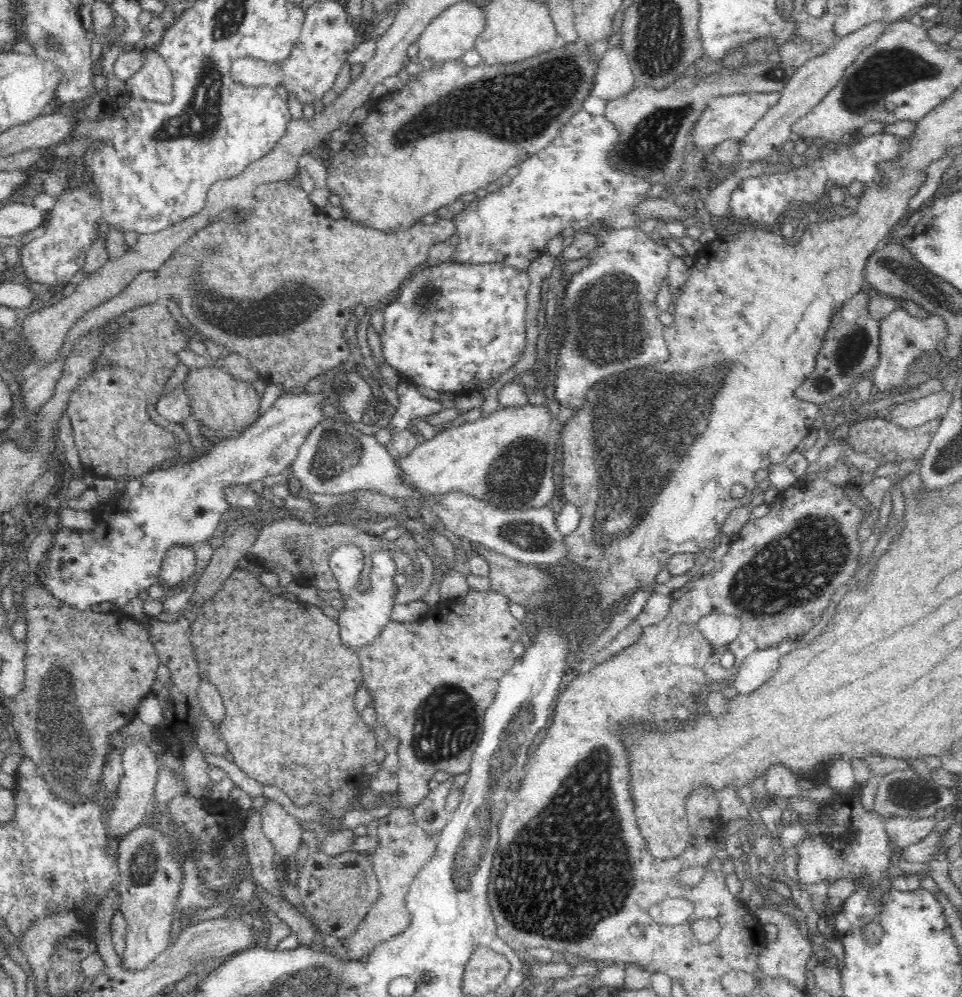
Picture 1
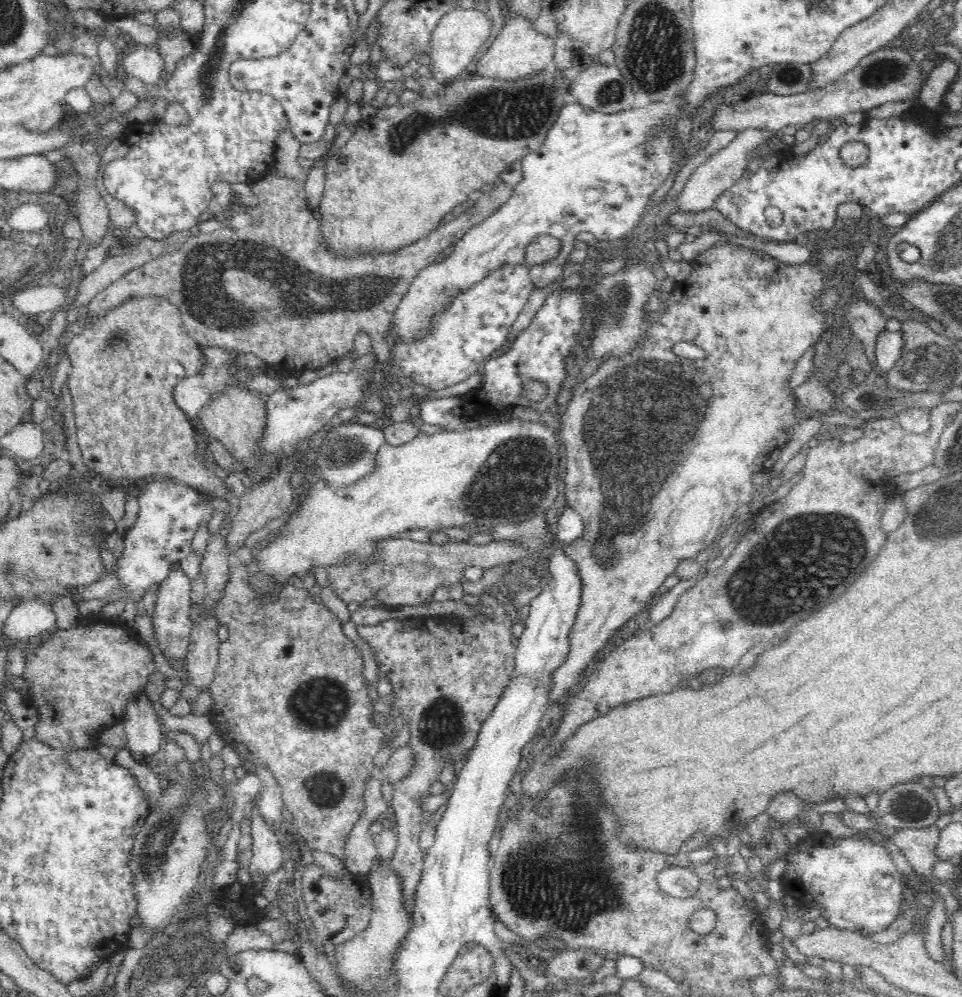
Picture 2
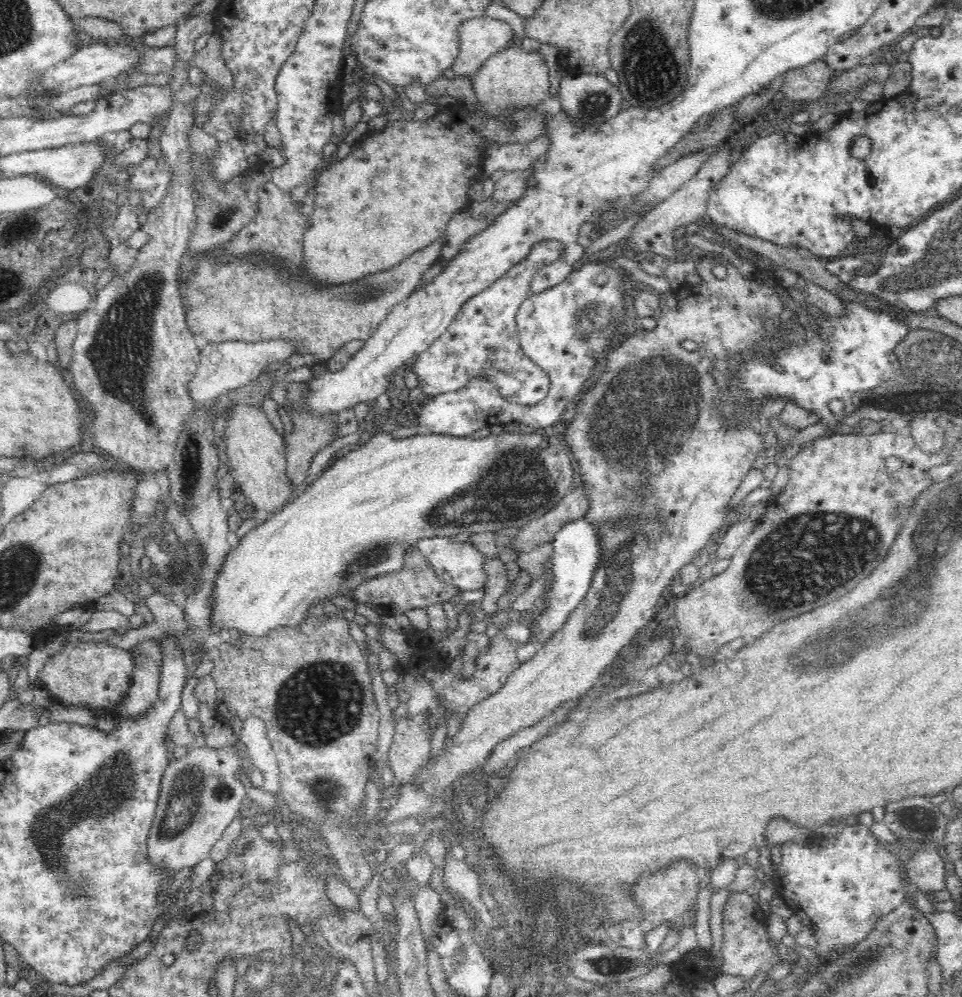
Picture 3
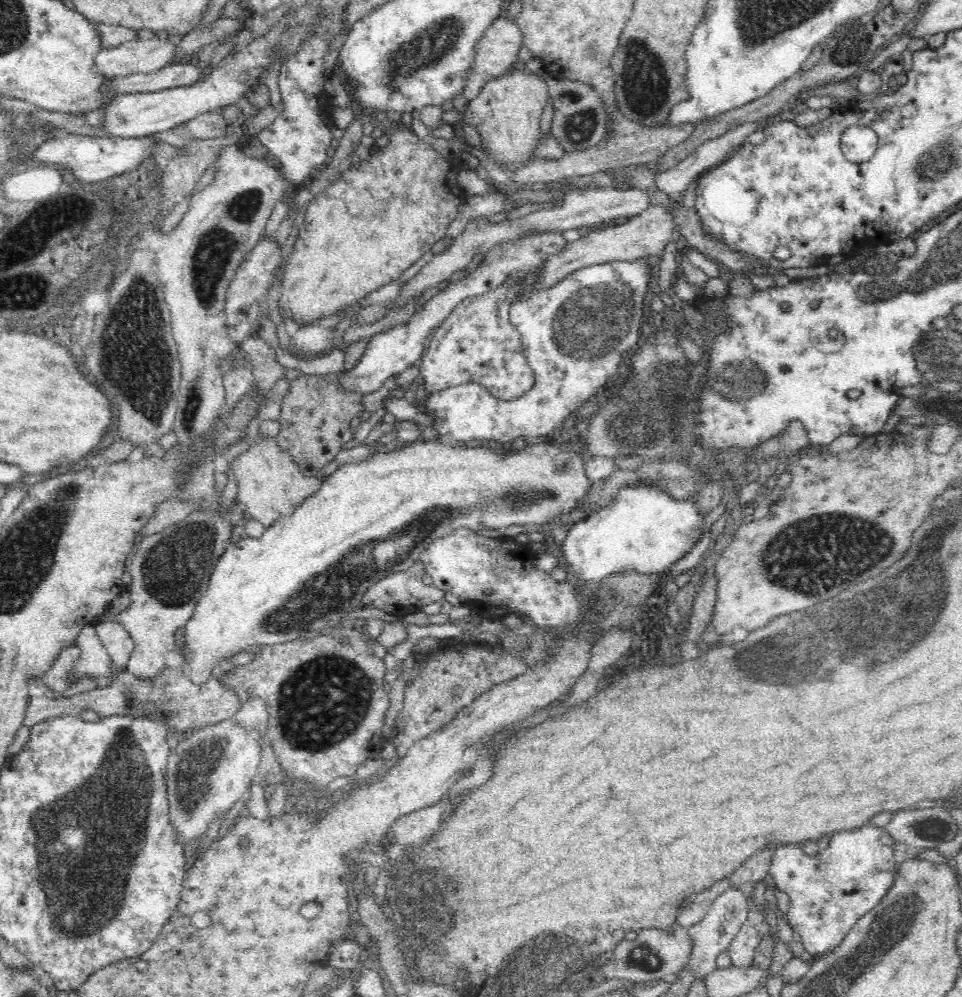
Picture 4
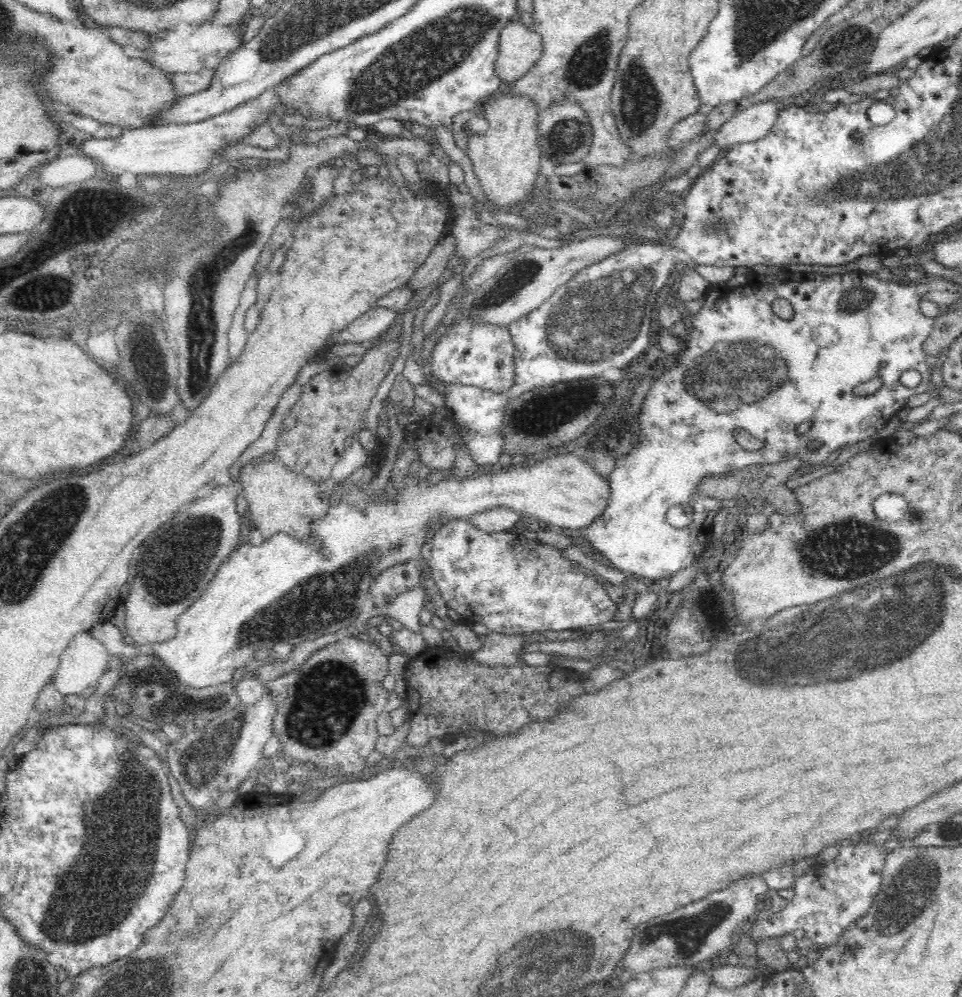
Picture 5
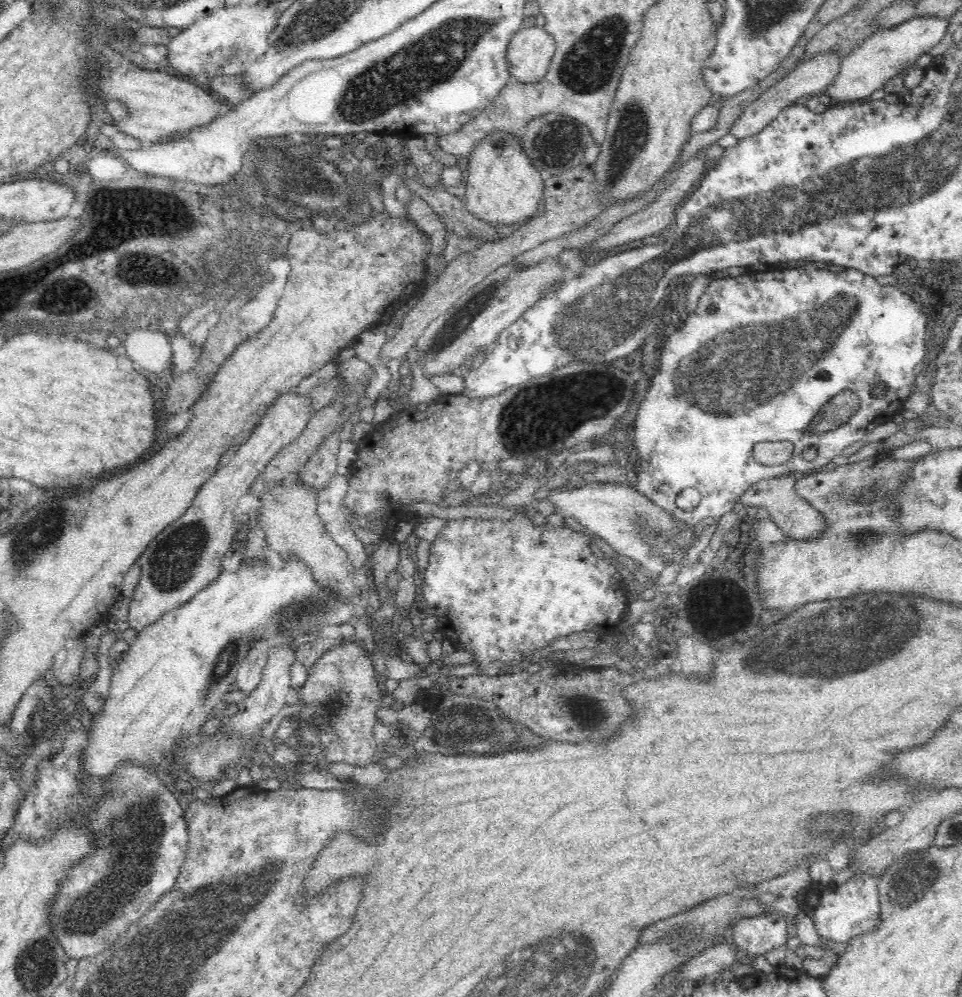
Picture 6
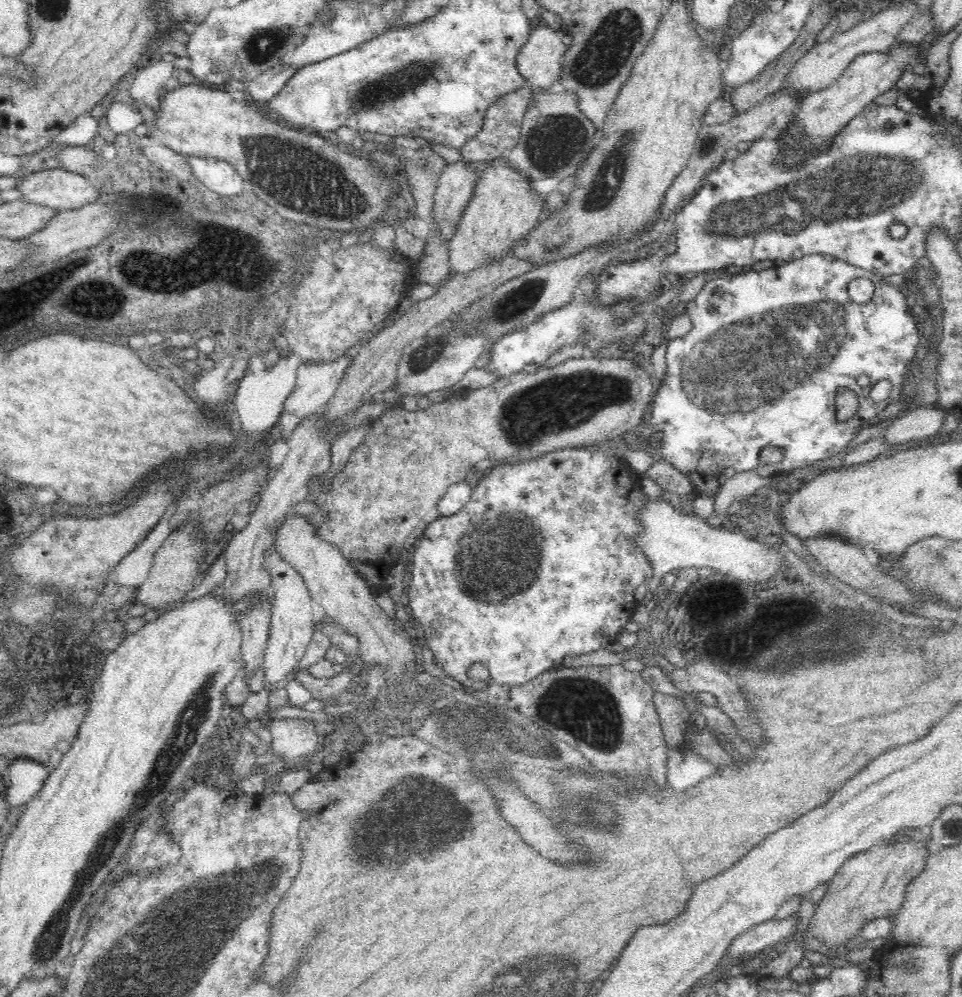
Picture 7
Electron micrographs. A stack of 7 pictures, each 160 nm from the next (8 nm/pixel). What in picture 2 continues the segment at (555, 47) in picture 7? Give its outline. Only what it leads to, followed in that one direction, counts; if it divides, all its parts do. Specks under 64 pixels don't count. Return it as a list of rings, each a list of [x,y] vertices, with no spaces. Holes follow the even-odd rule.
[[[456,7],[448,11],[431,32],[429,56],[432,66],[429,68],[433,78],[443,84],[452,81],[464,70],[470,69],[475,63],[475,56],[480,46],[488,40],[491,28],[492,20],[486,10]]]

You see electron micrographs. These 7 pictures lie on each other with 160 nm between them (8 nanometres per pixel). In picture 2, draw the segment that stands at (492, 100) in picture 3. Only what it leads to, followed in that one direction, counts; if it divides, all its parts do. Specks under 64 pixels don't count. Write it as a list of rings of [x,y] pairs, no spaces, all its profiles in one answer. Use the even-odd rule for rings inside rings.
[[[505,13],[502,29],[496,35],[488,52],[476,60],[476,74],[482,77],[514,80],[537,73],[551,65],[555,56],[555,40],[534,29],[534,22],[526,17],[513,13]]]

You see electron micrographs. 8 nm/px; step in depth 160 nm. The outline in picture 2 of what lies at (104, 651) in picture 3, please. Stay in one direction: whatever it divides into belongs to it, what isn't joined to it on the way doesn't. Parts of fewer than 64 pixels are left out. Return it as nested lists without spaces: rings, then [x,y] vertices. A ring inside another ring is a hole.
[[[96,614],[96,618],[100,617],[101,620],[80,615],[73,629],[56,630],[48,634],[48,638],[40,633],[22,644],[25,653],[22,677],[27,684],[27,703],[33,705],[39,713],[34,725],[36,736],[33,738],[52,748],[65,752],[93,748],[90,740],[96,738],[104,728],[121,721],[128,700],[143,690],[150,676],[156,672],[153,654],[131,628],[122,625],[118,618],[111,618],[105,624],[105,616]]]

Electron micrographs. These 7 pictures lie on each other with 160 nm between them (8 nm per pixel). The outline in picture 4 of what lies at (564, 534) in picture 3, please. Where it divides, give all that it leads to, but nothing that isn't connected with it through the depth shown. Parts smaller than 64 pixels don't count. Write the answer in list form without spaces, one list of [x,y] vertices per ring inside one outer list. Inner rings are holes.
[[[651,482],[628,484],[614,496],[614,500],[591,513],[585,519],[575,522],[565,539],[559,541],[565,569],[570,581],[588,588],[595,587],[606,576],[622,571],[636,571],[645,575],[666,574],[669,568],[690,551],[701,534],[704,516],[694,504],[672,498],[666,490],[653,486]]]

